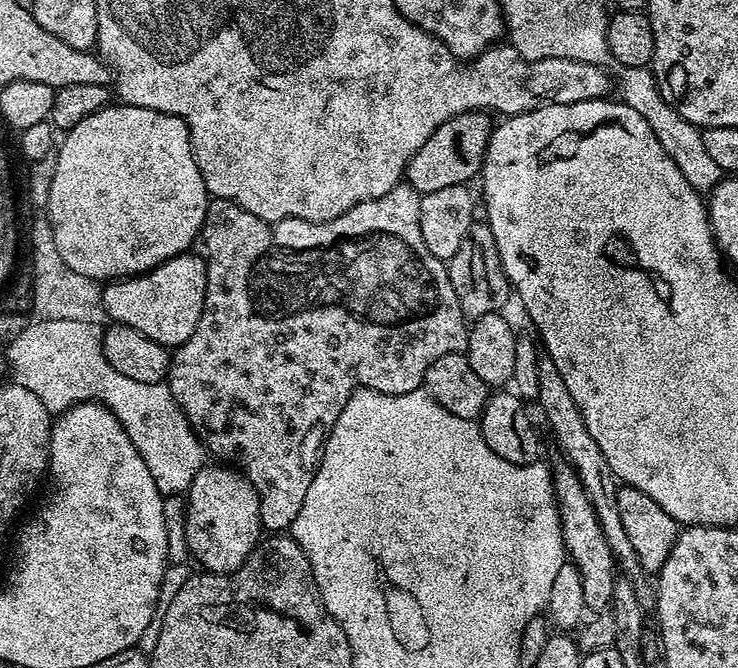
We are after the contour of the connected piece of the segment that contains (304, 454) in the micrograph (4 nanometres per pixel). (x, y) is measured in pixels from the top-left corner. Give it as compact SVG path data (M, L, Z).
M401 182L382 194L382 198L356 204L346 214L317 224L299 218L272 224L250 214L232 200L209 199L202 233L203 255L206 257L206 298L198 326L194 326L194 334L190 334L190 338L186 338L186 342L171 353L166 383L205 449L243 472L254 486L260 503L260 526L265 533L287 533L294 520L302 516L302 502L306 499L306 490L310 490L310 482L314 482L324 443L332 432L334 422L338 422L338 414L342 414L356 389L372 388L391 396L414 392L423 385L426 370L430 370L431 364L438 362L442 354L467 353L469 325L458 306L454 286L450 286L445 261L434 258L434 254L426 250L426 242L422 242L420 198L421 193Z

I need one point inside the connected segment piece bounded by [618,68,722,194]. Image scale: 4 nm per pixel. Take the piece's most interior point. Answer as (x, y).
(684, 142)

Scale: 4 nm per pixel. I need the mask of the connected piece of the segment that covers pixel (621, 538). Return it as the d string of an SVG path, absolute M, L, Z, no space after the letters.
M541 354L538 358L538 394L536 400L544 411L544 420L556 438L557 444L564 451L563 459L571 464L578 474L590 502L594 506L594 514L598 514L598 522L602 526L602 534L606 542L610 542L612 556L615 557L619 571L629 578L641 575L638 554L634 554L634 546L622 526L622 517L618 515L616 489L618 481L613 476L602 450L598 450L598 442L590 438L590 430L586 430L586 422L578 410L578 402L574 402L570 390L566 390L566 382L562 382L562 374L558 374L558 366L554 366L554 358Z

